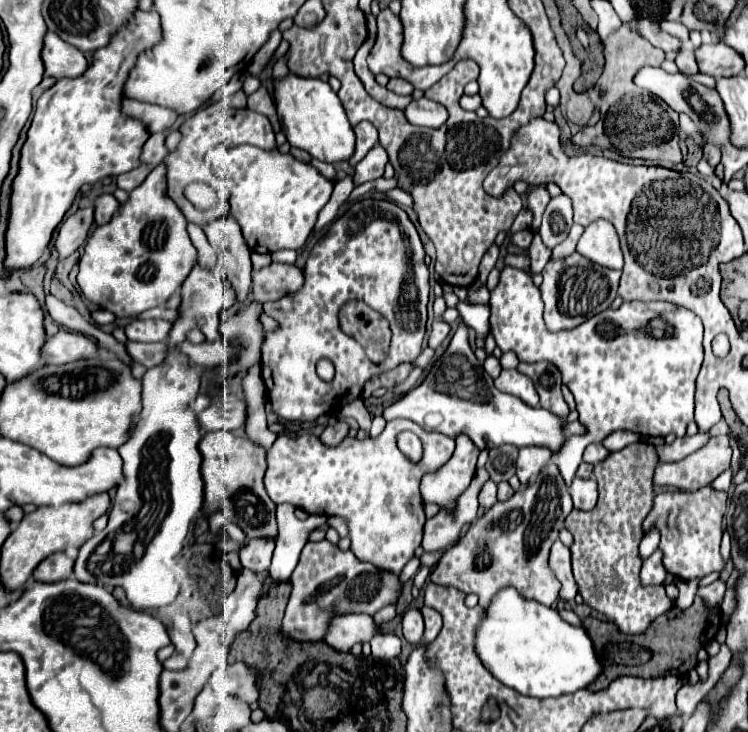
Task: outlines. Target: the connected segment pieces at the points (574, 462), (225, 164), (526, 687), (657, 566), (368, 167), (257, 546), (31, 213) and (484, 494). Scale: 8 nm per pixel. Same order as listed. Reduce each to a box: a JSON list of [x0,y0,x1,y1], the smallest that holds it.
[[490,266,702,484],[210,146,334,254],[476,588,604,698],[652,548,668,584],[354,144,388,186],[240,538,274,572],[4,12,160,274],[480,480,498,508]]

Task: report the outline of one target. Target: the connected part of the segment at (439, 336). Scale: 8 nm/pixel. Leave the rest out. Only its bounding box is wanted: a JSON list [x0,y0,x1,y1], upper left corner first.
[428,320,450,348]

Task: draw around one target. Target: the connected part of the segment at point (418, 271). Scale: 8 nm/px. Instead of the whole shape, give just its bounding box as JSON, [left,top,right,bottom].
[262,198,430,422]

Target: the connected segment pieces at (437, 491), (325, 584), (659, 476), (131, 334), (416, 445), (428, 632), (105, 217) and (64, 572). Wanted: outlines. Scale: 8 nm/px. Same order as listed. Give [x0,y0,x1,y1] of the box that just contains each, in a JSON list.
[[422,436,480,506],[282,540,400,642],[654,436,732,490],[126,320,170,342],[398,432,422,460],[422,606,442,642],[94,194,120,226],[34,552,74,582]]

